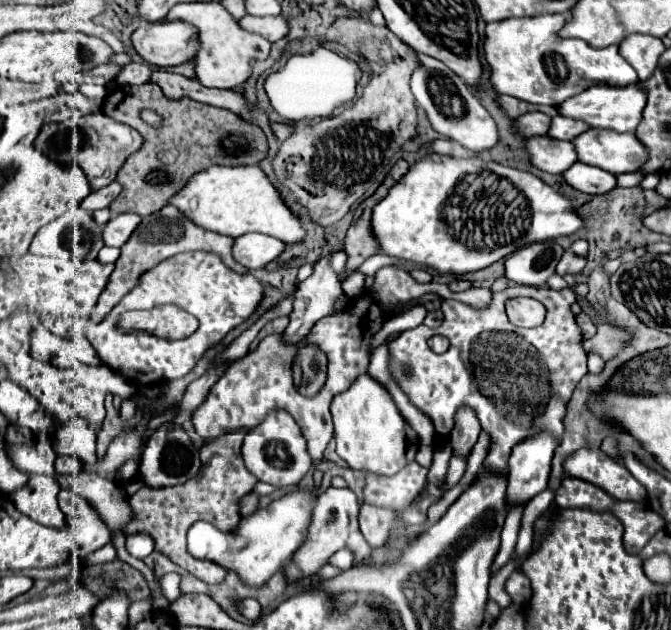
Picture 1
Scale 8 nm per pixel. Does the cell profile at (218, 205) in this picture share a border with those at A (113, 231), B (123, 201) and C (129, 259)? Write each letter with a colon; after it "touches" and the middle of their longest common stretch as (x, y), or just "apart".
A: apart
B: touches (207, 168)
C: touches (197, 224)

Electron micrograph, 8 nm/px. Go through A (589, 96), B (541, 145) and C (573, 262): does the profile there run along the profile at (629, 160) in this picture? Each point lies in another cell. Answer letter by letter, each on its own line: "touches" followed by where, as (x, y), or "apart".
A: touches (612, 130)
B: touches (575, 149)
C: apart

